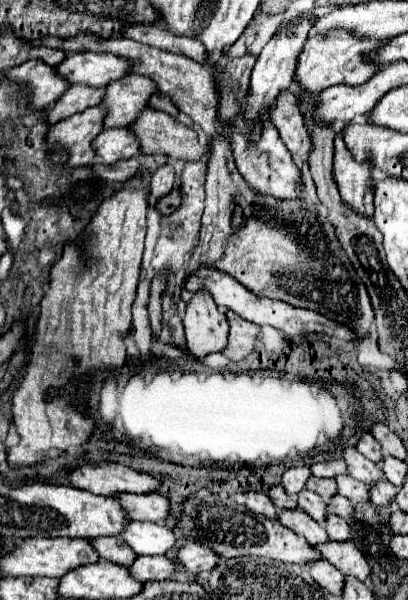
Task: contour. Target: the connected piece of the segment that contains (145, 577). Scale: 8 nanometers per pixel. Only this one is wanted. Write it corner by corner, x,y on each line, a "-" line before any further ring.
139,555
133,565
129,565
129,573
133,579
139,579
141,583
143,581
165,581
165,579
171,579
175,575
175,563
167,557
145,557
145,555

